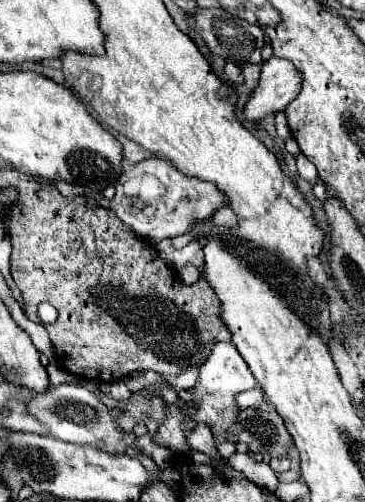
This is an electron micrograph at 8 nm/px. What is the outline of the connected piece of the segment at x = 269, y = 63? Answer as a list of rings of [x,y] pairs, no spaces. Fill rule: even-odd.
[[[270,56],[262,62],[262,76],[252,92],[252,98],[244,106],[244,118],[258,122],[266,114],[278,114],[298,96],[302,88],[302,74],[286,58]]]

